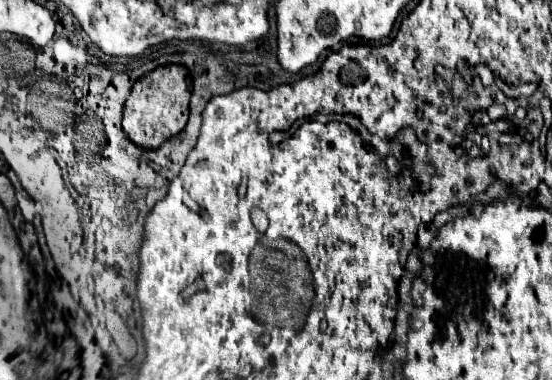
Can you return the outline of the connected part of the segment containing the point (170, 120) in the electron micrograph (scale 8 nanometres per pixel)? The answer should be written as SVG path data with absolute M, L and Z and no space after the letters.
M185 65L157 67L151 73L143 75L133 85L125 105L123 131L137 147L155 149L163 141L175 137L187 125L189 99L191 99L191 73L187 71L187 67Z

